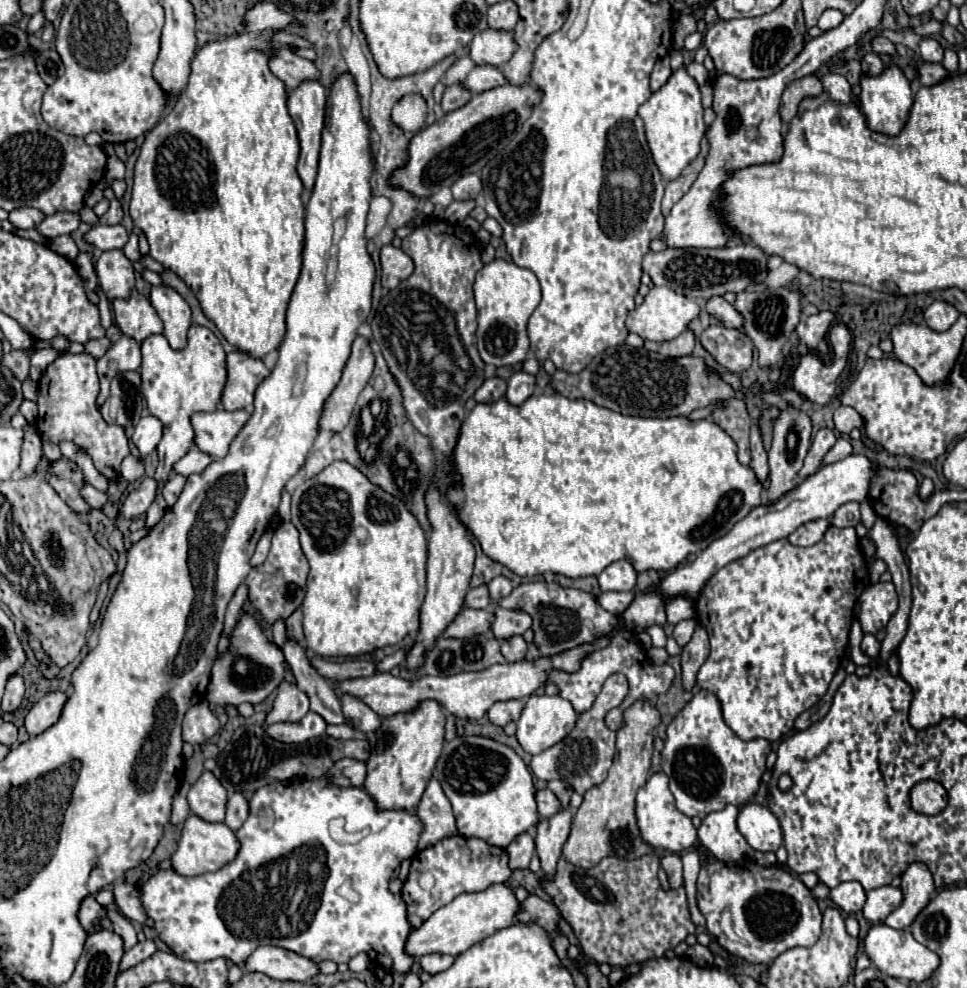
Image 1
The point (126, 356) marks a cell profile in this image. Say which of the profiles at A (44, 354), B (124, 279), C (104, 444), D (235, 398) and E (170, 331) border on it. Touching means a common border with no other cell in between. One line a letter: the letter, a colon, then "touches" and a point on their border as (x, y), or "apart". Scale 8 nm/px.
A: apart
B: apart
C: touches (99, 383)
D: apart
E: apart

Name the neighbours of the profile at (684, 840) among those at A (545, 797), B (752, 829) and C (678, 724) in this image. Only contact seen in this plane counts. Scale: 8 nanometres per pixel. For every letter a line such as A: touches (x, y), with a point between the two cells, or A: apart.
A: apart
B: apart
C: touches (673, 796)

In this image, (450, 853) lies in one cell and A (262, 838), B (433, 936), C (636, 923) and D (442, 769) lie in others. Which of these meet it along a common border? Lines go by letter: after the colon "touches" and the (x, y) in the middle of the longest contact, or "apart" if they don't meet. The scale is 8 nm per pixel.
A: touches (406, 909)
B: touches (457, 896)
C: apart
D: touches (482, 840)

